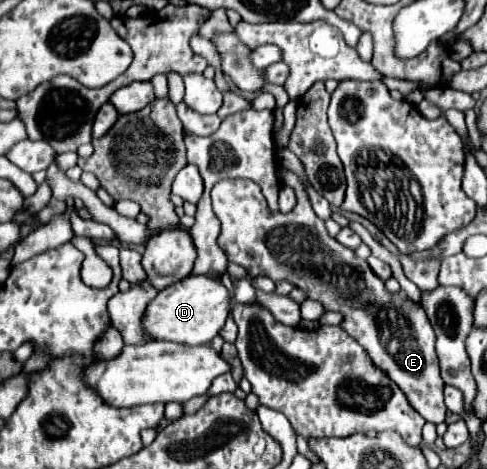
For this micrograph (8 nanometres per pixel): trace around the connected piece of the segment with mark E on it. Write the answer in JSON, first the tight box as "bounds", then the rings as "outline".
{"bounds":[211,180,445,424],"outline":[[[221,180],[211,190],[213,198],[213,210],[217,218],[221,220],[221,234],[217,238],[217,244],[227,254],[229,262],[235,262],[243,266],[249,276],[269,276],[273,282],[287,280],[299,290],[307,294],[311,300],[321,300],[325,304],[325,310],[333,310],[343,314],[343,322],[339,324],[365,348],[373,364],[377,364],[407,396],[409,404],[427,420],[433,424],[441,424],[445,420],[445,402],[443,402],[443,380],[439,376],[439,362],[435,354],[435,332],[429,324],[429,318],[425,316],[425,310],[411,302],[403,290],[389,292],[379,276],[369,268],[369,264],[355,256],[353,250],[337,242],[329,236],[325,222],[313,212],[307,196],[303,192],[297,192],[297,206],[289,214],[271,212],[267,208],[267,202],[261,194],[261,188],[253,184],[251,180]]]}

